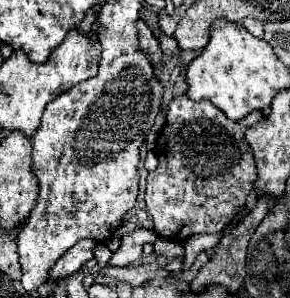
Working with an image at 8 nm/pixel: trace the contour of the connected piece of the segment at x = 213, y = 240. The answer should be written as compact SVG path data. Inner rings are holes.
M226 228L216 234L195 234L185 240L185 259L180 271L184 272L189 270L200 252L206 249L214 249L219 243L225 230Z

